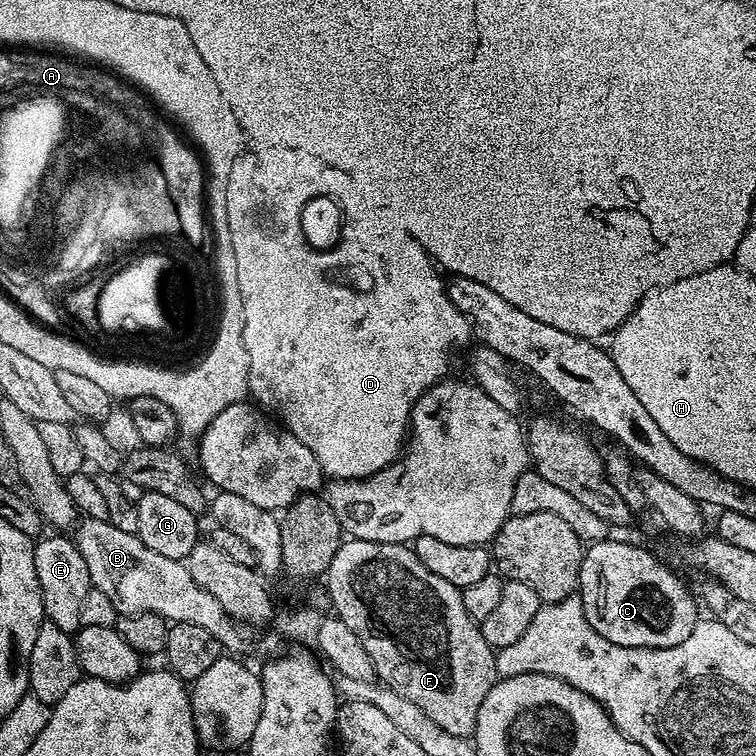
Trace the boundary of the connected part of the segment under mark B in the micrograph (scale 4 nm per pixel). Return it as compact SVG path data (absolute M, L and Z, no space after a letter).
M81 519L75 525L74 539L82 558L86 558L92 586L102 590L102 594L114 602L117 613L129 616L149 612L172 624L202 626L202 630L210 630L210 634L214 634L221 649L232 654L248 652L255 646L257 633L229 617L222 602L194 582L185 561L165 558L163 554L150 550L150 546L146 546L135 532L118 530L118 526L108 519Z

